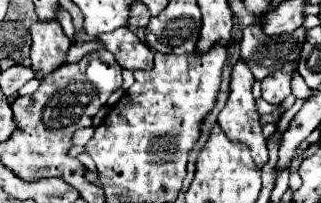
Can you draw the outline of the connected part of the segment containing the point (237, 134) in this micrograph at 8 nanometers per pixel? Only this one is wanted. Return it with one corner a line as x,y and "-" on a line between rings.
239,59
235,65
233,65
233,71
231,71
231,83
229,83
229,99
223,107
223,111
219,113
219,125
221,129
227,133
227,137
231,141
241,141
241,143
247,143
249,149
251,149
251,157
253,161
263,167
267,163
267,141
263,137
263,131
261,131
261,121
259,121
259,113
257,113
257,105
255,105
255,97
251,93
251,87
255,83
255,77
251,73
251,69
247,67
247,63
243,59

